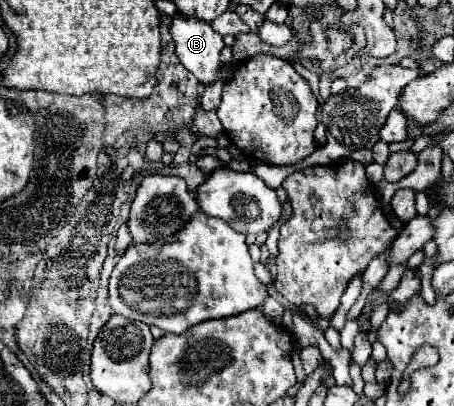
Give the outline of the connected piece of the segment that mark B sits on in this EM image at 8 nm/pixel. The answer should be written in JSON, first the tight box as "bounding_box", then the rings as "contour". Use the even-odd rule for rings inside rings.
{"bounding_box":[170,16,224,86],"contour":[[[174,16],[170,34],[176,42],[178,60],[204,84],[210,86],[218,80],[222,62],[220,52],[224,48],[222,36],[212,30],[210,24],[194,18]]]}

